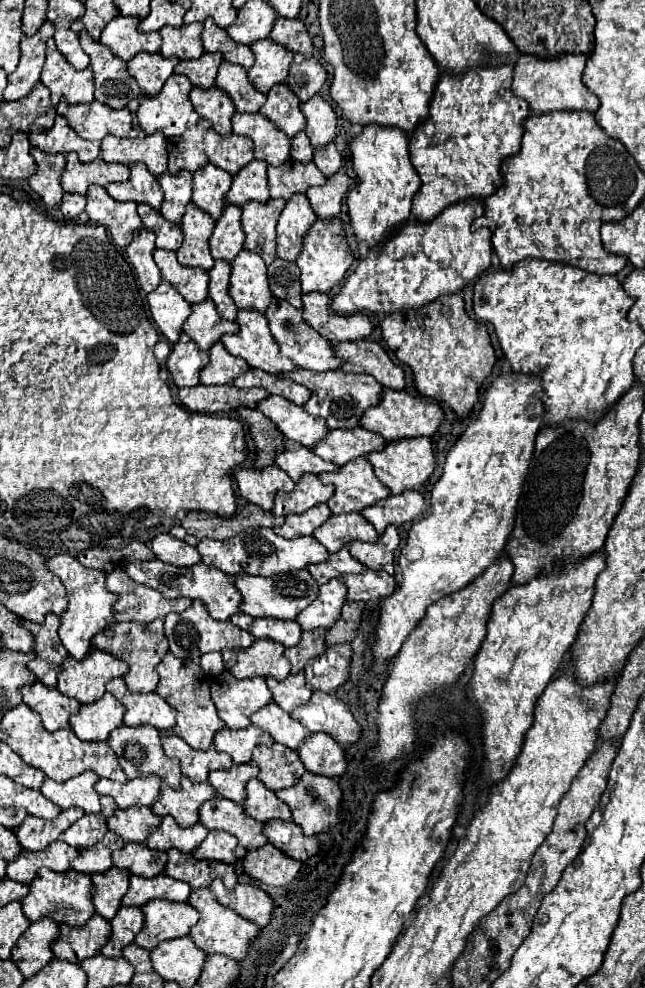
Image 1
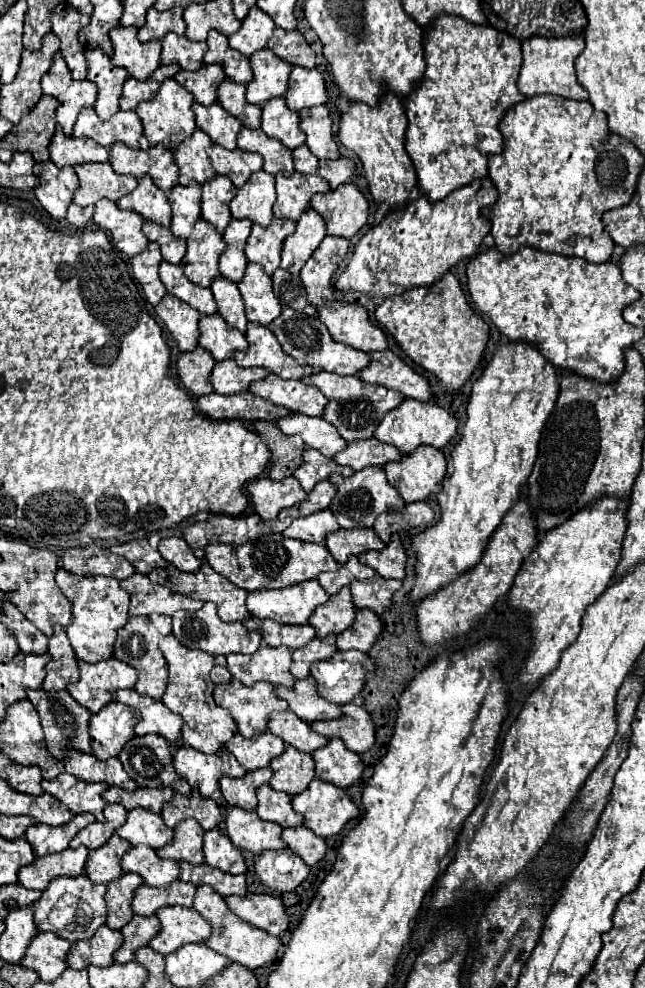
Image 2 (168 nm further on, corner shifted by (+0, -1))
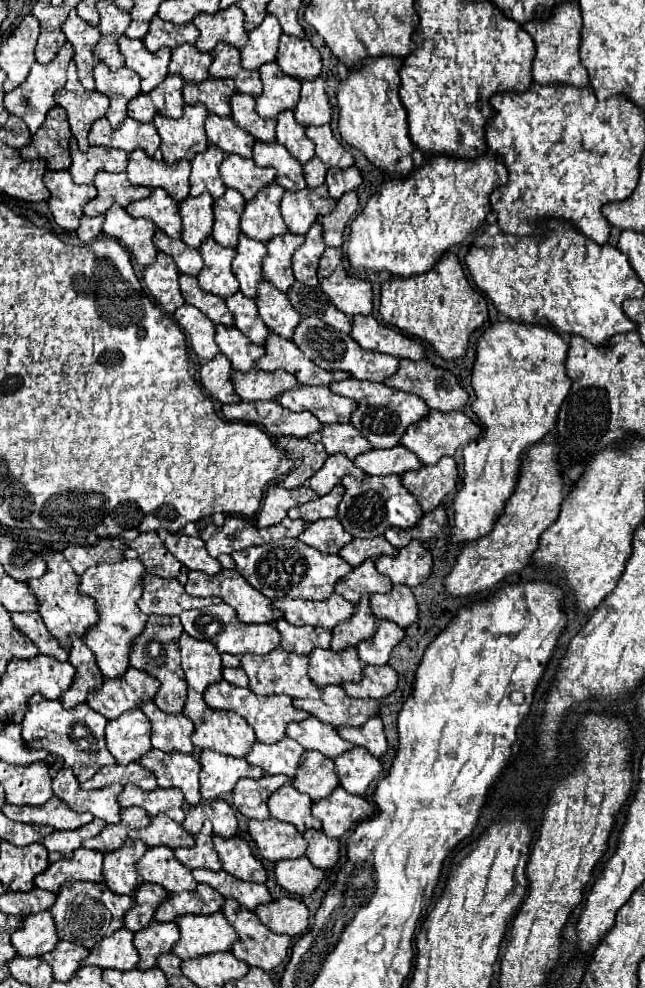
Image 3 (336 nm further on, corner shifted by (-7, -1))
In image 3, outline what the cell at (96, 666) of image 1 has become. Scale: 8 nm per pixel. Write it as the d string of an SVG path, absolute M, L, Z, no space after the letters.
M129 667L123 677L105 677L101 689L93 689L93 693L89 693L87 705L111 721L123 711L135 709L139 703L153 699L157 689L159 681L155 677Z

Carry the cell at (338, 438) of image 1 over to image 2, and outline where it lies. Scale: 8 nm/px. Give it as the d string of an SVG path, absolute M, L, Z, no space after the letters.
M366 439L366 441L356 441L350 443L342 453L334 455L334 461L340 465L348 465L354 471L366 469L370 465L386 465L390 461L400 461L402 453L378 439Z

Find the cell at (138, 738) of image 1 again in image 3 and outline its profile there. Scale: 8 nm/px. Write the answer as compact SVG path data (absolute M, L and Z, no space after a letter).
M151 749L145 753L139 763L155 773L159 787L179 787L185 793L185 801L189 805L201 803L199 791L199 763L193 755L185 753L165 753L159 749Z

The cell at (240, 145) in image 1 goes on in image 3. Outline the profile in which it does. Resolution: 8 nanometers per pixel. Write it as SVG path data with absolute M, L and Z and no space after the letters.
M225 157L219 171L221 181L227 187L237 189L247 201L257 195L257 189L263 189L275 179L275 169L257 167L253 159L243 157Z

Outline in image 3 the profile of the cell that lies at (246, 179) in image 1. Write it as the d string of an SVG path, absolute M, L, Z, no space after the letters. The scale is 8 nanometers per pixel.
M273 181L267 185L267 189L261 189L253 201L245 203L245 211L241 215L241 231L247 237L267 243L269 239L287 233L287 225L279 211L283 191L285 189Z

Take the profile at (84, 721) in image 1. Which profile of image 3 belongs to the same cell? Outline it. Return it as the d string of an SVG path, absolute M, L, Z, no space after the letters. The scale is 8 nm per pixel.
M139 709L125 711L107 723L107 749L119 765L129 765L151 749L151 725Z

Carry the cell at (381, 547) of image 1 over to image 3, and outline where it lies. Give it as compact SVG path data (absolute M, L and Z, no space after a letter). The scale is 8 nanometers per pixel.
M411 541L409 545L399 549L399 553L393 557L375 559L375 567L379 573L387 575L395 585L401 583L409 587L415 587L427 581L431 573L431 565L433 565L433 559L419 541Z

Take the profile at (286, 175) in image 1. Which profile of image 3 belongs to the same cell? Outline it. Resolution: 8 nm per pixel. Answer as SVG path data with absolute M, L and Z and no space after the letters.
M319 185L317 189L305 187L303 191L297 191L297 193L285 191L281 201L281 215L289 231L307 233L319 215L329 213L329 211L321 211L321 207L327 205L327 201L331 201L327 185Z

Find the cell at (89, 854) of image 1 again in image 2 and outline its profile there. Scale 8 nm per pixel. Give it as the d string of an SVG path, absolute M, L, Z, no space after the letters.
M114 835L102 849L94 849L86 861L86 875L94 883L112 883L122 877L120 859L132 845L122 841L122 837Z

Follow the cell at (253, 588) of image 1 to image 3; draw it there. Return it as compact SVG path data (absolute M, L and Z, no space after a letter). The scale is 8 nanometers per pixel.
M337 593L325 601L283 597L281 601L271 601L271 605L273 609L281 611L283 619L291 625L317 625L333 629L339 621L345 621L353 615L353 605Z

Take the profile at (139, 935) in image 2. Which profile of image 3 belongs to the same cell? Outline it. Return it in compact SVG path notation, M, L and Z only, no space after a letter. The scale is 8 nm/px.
M149 923L141 933L135 933L135 947L139 951L137 969L149 969L155 965L159 953L171 951L179 939L179 929L175 923Z

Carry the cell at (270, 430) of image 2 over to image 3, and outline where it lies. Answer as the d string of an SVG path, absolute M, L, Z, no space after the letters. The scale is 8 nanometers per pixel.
M281 435L281 437L275 437L275 443L277 443L277 449L285 451L295 461L295 467L283 477L283 485L287 489L303 485L315 471L321 469L321 465L327 459L327 453L321 447L321 443L311 443L303 437Z

